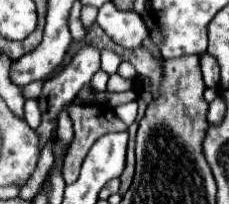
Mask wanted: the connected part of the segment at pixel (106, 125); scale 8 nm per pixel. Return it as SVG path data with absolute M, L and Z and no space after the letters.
M72 105L68 115L74 125L74 141L66 153L62 175L66 183L74 183L80 175L80 165L86 159L90 147L106 133L126 131L128 127L116 117L114 109L108 105Z

